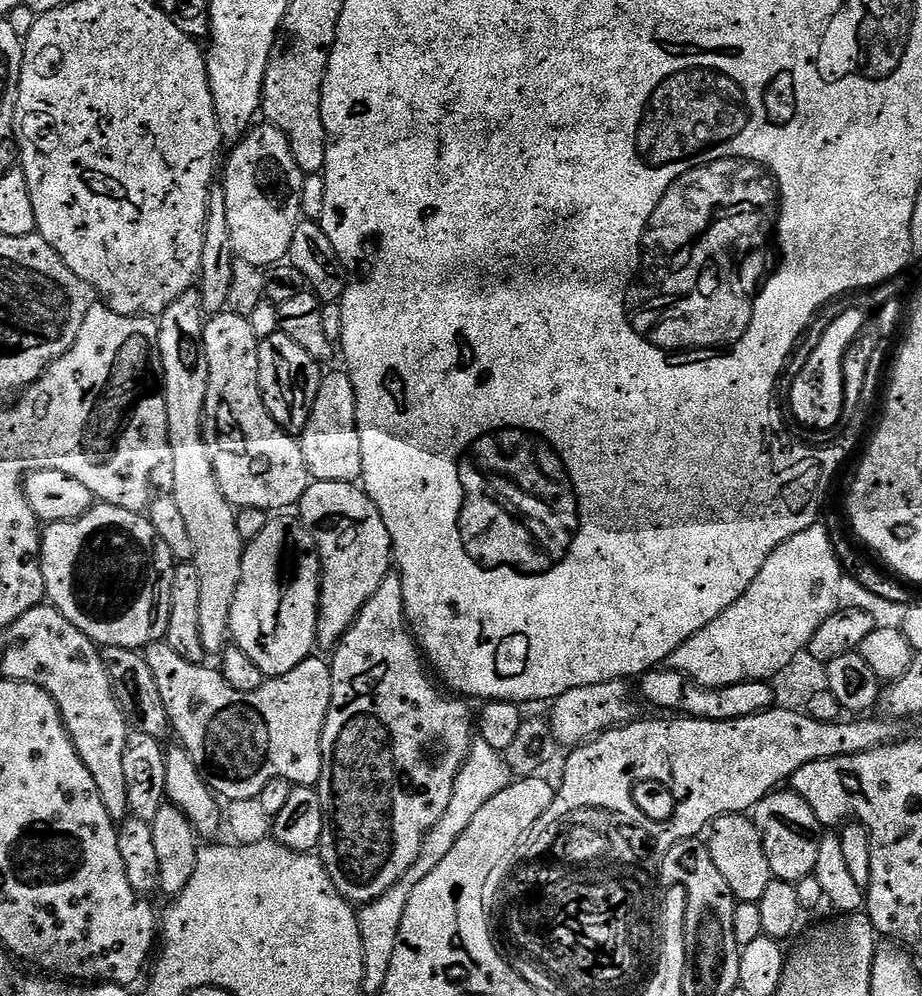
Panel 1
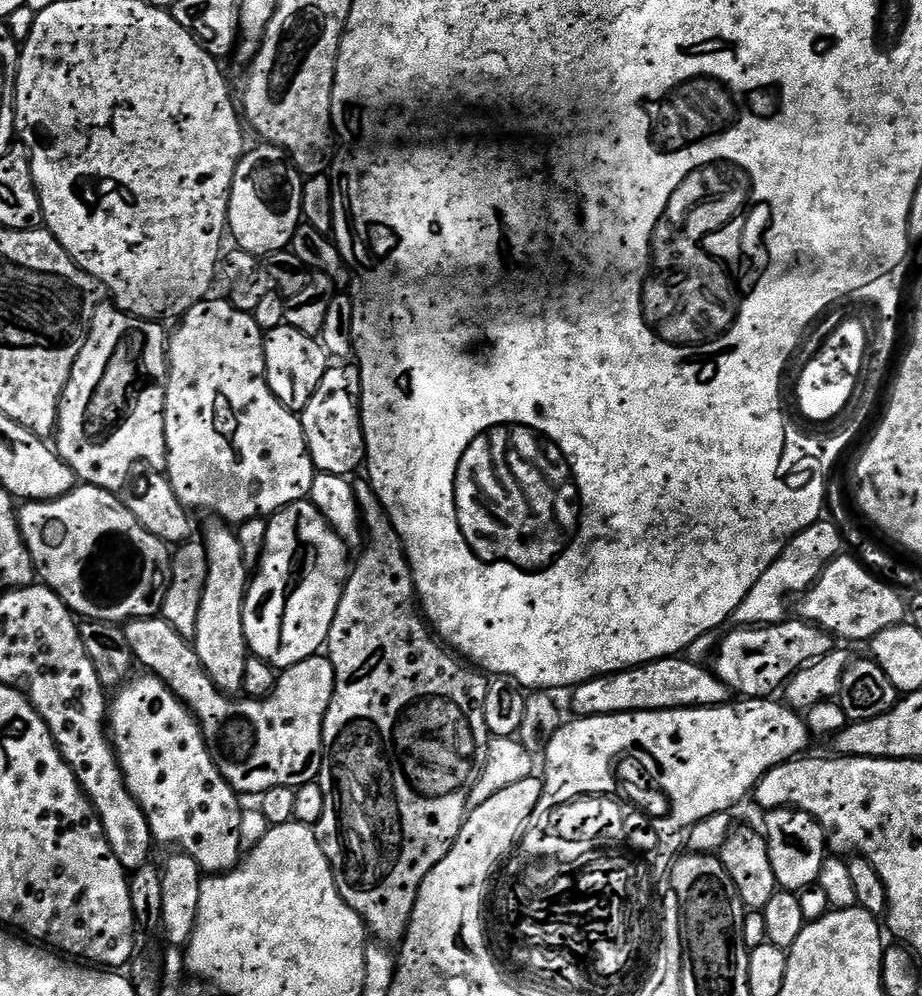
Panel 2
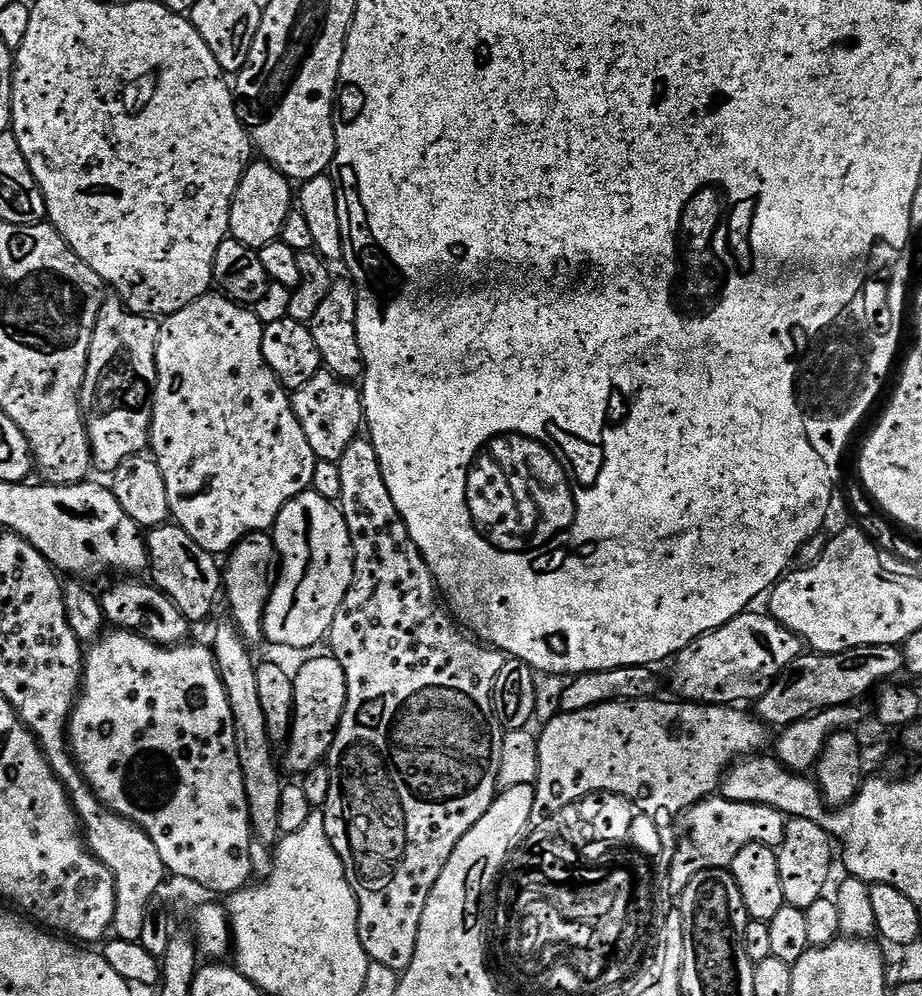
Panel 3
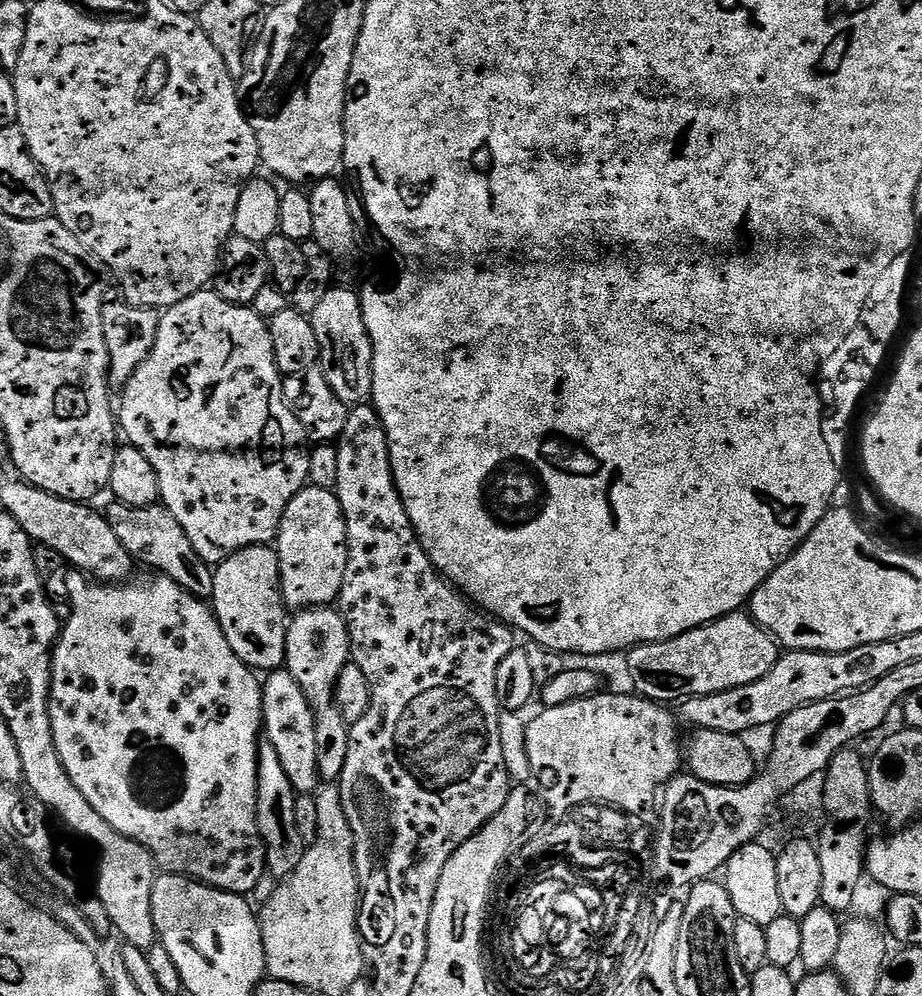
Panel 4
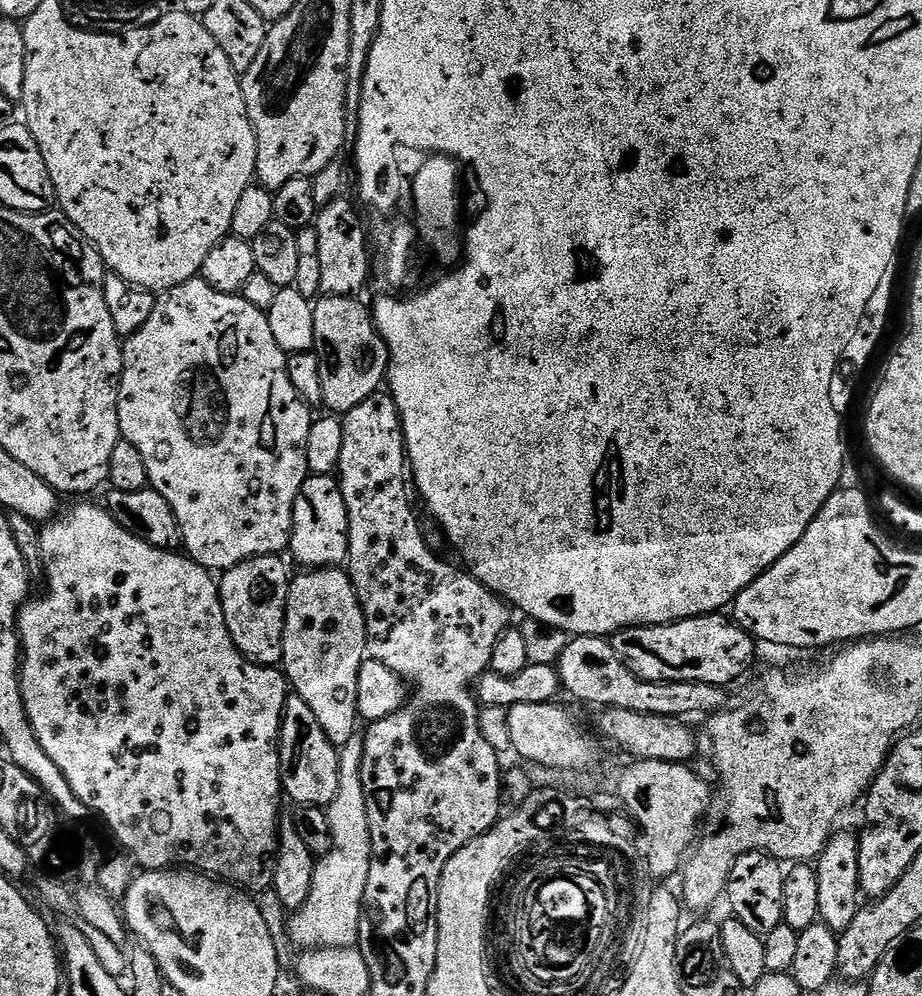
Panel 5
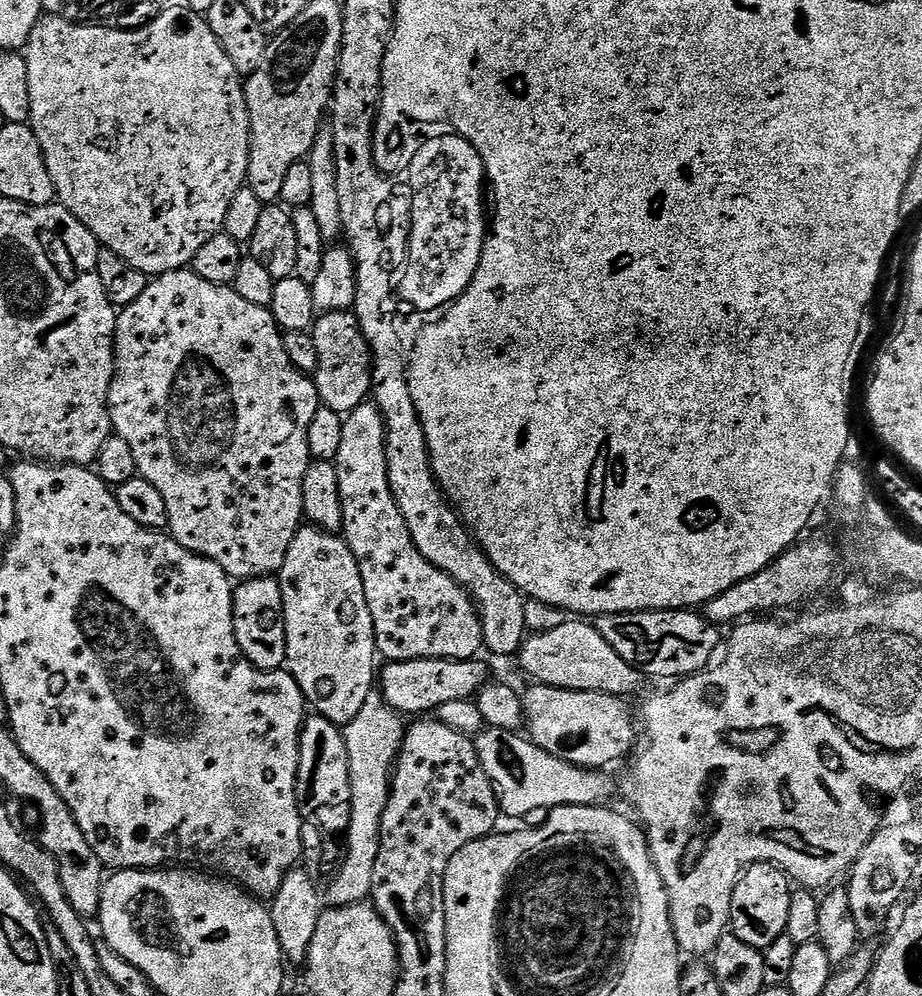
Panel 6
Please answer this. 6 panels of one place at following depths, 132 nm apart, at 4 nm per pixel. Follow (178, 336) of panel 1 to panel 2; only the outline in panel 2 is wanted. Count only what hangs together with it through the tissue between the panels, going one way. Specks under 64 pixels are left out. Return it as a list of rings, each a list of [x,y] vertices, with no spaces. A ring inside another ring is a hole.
[[[212,523],[216,524],[210,525],[202,537],[208,573],[206,590],[202,590],[202,607],[198,609],[194,647],[216,689],[225,694],[236,694],[243,689],[242,677],[250,655],[244,637],[244,596],[250,583],[250,565],[244,561],[239,535],[227,523]]]

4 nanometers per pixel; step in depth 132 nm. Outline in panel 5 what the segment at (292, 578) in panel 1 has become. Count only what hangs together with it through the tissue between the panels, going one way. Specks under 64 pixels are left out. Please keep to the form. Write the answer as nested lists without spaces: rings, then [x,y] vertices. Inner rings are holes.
[[[335,475],[313,476],[305,480],[294,502],[290,553],[305,569],[340,566],[348,558],[348,515],[340,481]]]

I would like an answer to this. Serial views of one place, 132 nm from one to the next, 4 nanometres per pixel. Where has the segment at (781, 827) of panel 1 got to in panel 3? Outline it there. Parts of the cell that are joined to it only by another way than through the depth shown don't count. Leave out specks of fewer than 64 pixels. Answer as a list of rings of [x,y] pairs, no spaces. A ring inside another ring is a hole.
[[[789,819],[786,834],[776,849],[778,874],[782,874],[782,894],[784,903],[795,908],[814,906],[825,895],[824,887],[828,884],[828,875],[832,872],[833,837],[818,822],[813,820]]]

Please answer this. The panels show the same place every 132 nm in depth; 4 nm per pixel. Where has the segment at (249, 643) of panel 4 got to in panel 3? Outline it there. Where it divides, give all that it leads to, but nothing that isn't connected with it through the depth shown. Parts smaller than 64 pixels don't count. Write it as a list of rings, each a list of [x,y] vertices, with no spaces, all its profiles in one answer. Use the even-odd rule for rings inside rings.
[[[252,532],[243,536],[227,553],[228,565],[225,563],[222,568],[222,596],[228,599],[228,608],[232,611],[231,623],[236,625],[245,641],[264,640],[264,607],[268,604],[270,573],[276,555],[275,543],[268,532]]]

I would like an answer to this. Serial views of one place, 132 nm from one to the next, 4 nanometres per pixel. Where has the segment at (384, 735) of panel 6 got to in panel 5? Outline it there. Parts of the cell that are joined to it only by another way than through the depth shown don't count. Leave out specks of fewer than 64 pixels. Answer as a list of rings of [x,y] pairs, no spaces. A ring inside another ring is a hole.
[[[359,735],[350,738],[350,742],[346,742],[339,749],[338,794],[334,794],[334,802],[330,802],[326,809],[332,845],[325,856],[317,859],[310,898],[300,908],[295,909],[294,915],[288,921],[288,932],[300,950],[350,948],[362,936],[364,895],[372,861],[370,814],[366,808],[366,790],[360,777],[363,753],[364,741]]]

